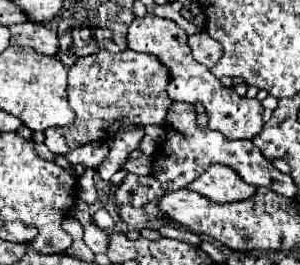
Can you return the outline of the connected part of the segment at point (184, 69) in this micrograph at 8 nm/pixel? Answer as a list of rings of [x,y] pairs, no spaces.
[[[136,18],[134,24],[130,24],[128,28],[128,48],[130,50],[138,50],[138,52],[148,52],[154,54],[158,60],[162,60],[162,64],[166,64],[170,68],[170,96],[172,100],[180,100],[180,102],[188,102],[188,104],[202,104],[206,114],[208,114],[208,128],[210,130],[218,130],[222,132],[226,138],[230,140],[252,140],[254,136],[258,136],[264,128],[262,122],[262,104],[256,98],[246,98],[246,96],[238,96],[234,92],[234,88],[224,88],[220,84],[218,78],[214,78],[210,74],[210,70],[204,64],[198,64],[192,58],[192,52],[188,48],[188,40],[186,40],[186,32],[172,20],[166,18]]]

